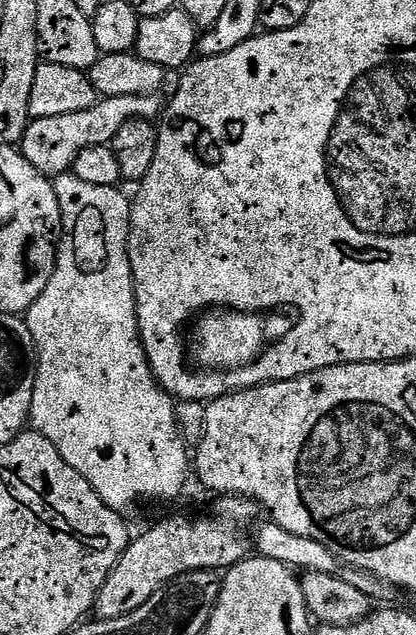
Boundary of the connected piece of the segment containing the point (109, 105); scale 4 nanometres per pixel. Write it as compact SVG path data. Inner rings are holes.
M149 94L103 97L90 108L82 112L68 112L68 116L44 116L35 118L27 126L20 149L22 155L42 174L57 176L65 174L71 169L75 156L84 148L93 146L109 146L110 141L124 128L124 124L133 118L149 119L150 115Z

